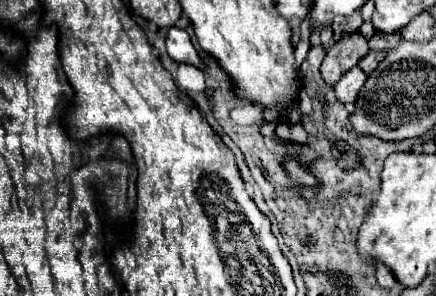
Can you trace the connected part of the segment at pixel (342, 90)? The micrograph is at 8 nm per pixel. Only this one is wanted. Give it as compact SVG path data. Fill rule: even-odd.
M353 67L349 73L345 73L339 83L335 85L335 93L337 93L337 99L345 105L349 103L355 103L361 87L365 85L367 81L367 73L361 69L361 67Z

